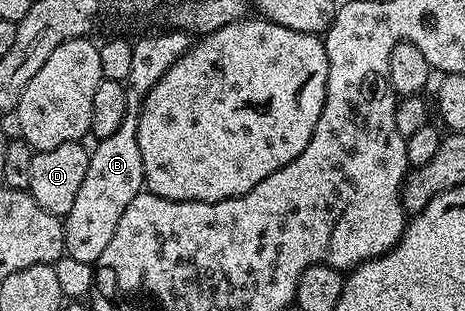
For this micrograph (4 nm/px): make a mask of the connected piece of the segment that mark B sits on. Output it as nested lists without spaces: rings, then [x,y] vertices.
[[[171,27],[165,29],[165,33],[148,33],[145,37],[135,38],[133,65],[126,82],[128,90],[126,119],[122,119],[122,127],[118,127],[118,131],[114,131],[114,135],[101,137],[95,142],[96,150],[93,148],[89,152],[86,175],[82,178],[82,188],[74,199],[74,207],[70,207],[68,214],[62,218],[65,254],[69,258],[72,256],[80,265],[95,266],[96,260],[102,255],[102,251],[106,251],[106,246],[110,243],[110,238],[113,237],[114,230],[118,227],[118,219],[122,219],[122,214],[126,211],[126,206],[145,188],[142,151],[138,148],[140,106],[144,103],[144,96],[152,89],[152,84],[190,47],[189,34]]]

